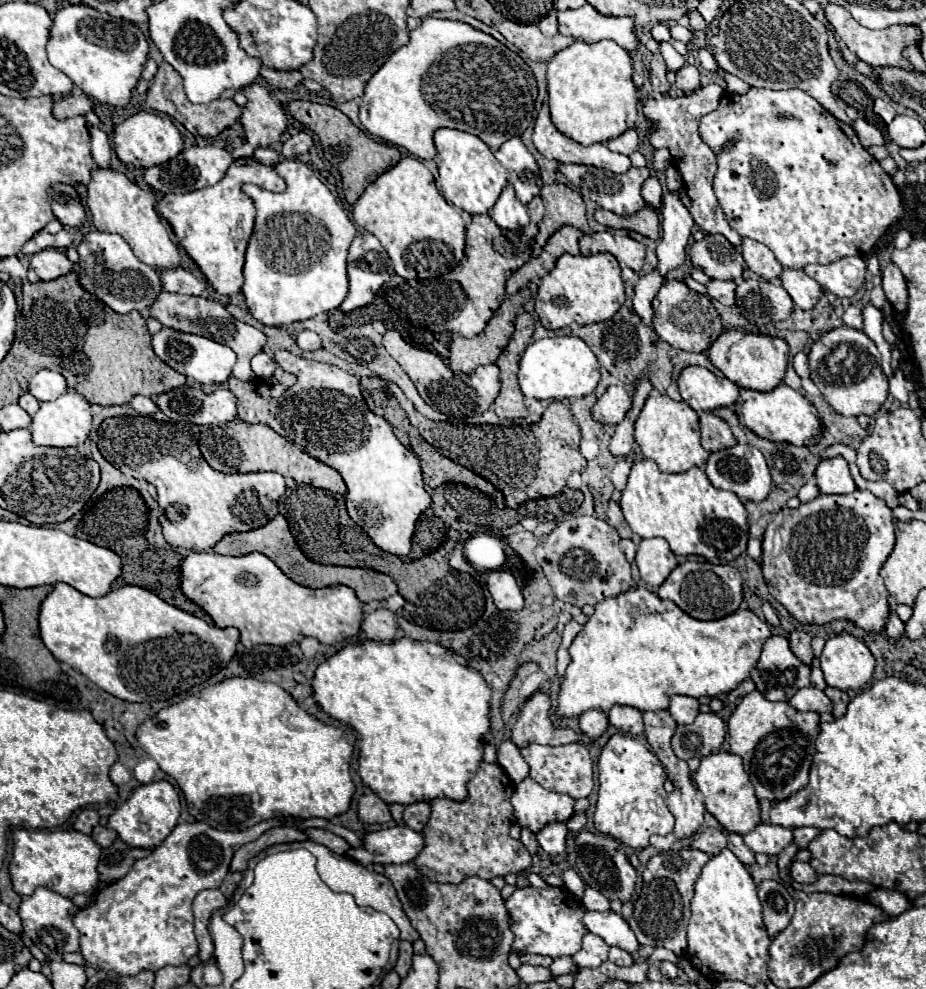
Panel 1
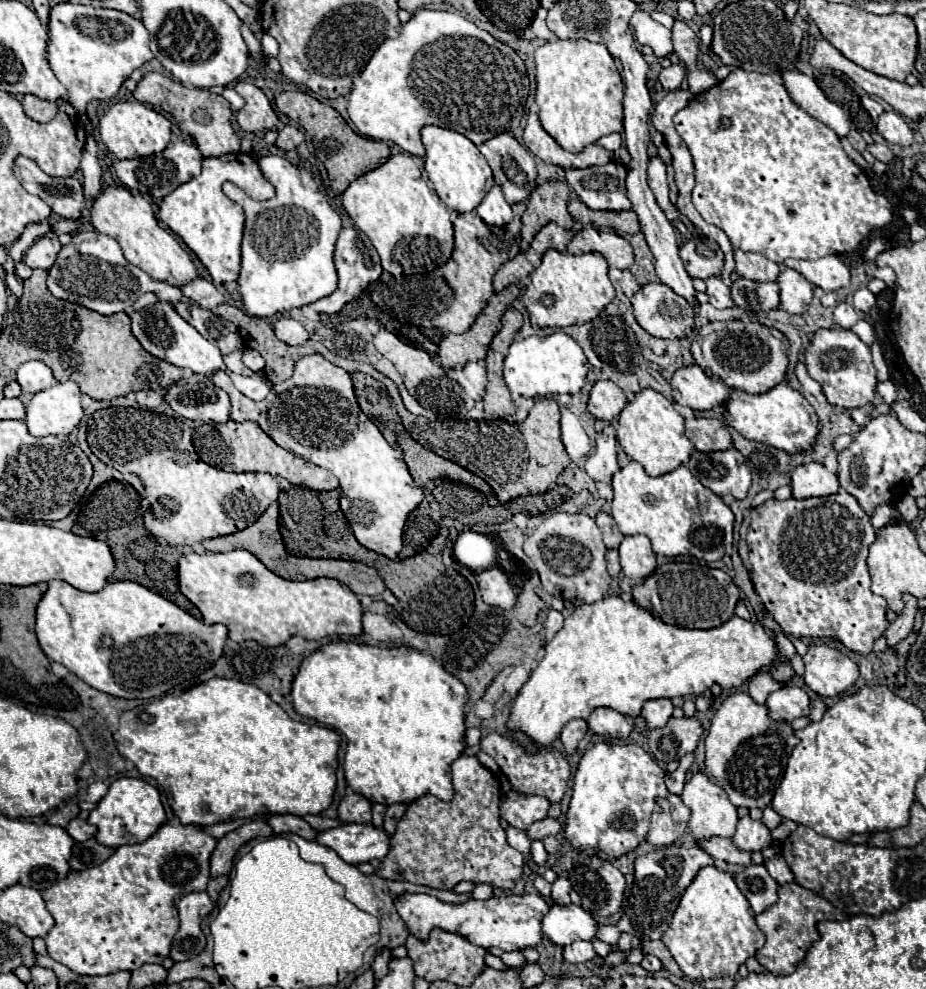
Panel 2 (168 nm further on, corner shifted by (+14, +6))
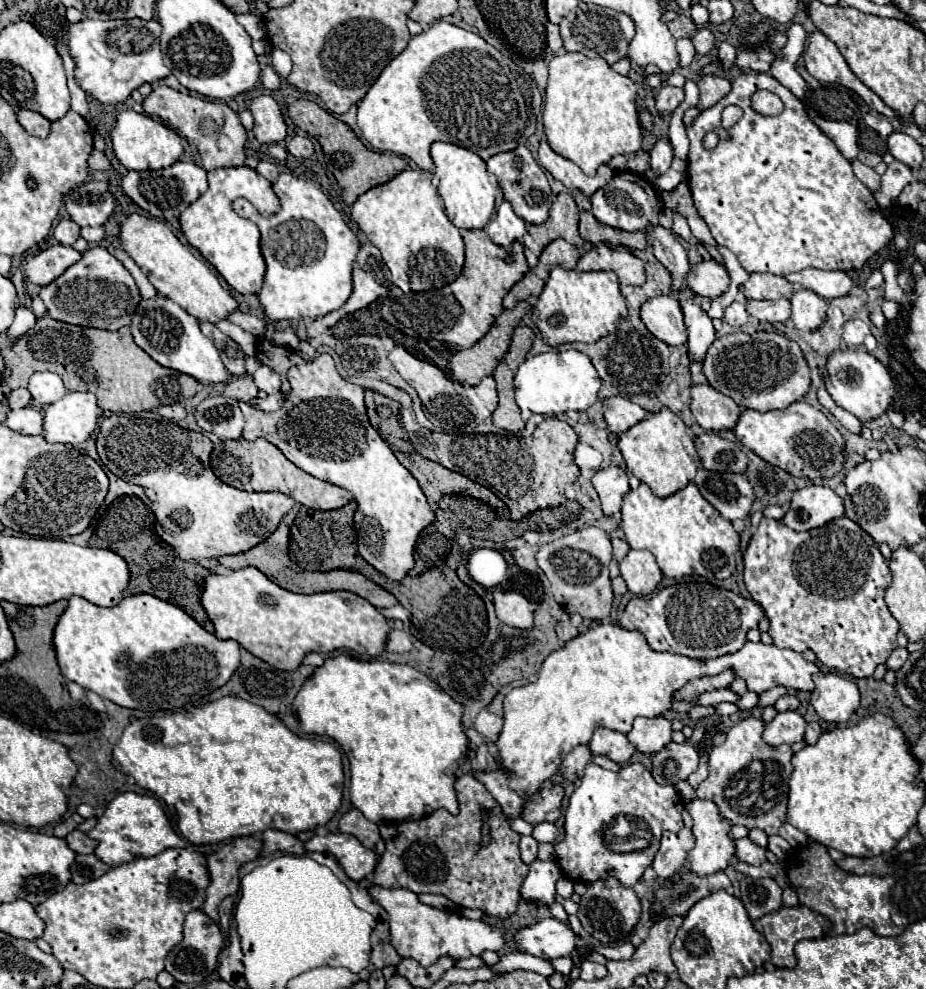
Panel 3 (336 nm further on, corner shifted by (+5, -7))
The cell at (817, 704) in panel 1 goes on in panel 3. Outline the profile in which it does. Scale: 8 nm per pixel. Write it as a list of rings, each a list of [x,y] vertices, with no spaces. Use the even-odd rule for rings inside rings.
[[[781,711],[777,717],[765,725],[763,741],[769,745],[781,745],[781,743],[797,743],[805,737],[807,721],[797,711]]]

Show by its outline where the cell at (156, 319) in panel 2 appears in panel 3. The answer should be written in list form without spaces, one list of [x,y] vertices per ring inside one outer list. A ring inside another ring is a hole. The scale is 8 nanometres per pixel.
[[[157,295],[149,301],[141,299],[131,321],[131,333],[135,343],[159,365],[191,375],[199,379],[203,385],[225,383],[231,377],[219,357],[217,347],[201,333],[197,319],[163,295]]]

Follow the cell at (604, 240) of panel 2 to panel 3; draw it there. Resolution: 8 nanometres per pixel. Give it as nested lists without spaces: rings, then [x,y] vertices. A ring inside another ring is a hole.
[[[605,243],[595,245],[587,251],[577,267],[577,271],[615,271],[621,285],[641,285],[645,281],[645,267],[639,257],[629,251],[611,249]]]

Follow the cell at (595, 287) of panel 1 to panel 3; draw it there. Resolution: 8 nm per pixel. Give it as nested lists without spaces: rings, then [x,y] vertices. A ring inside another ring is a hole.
[[[553,267],[533,309],[533,323],[549,345],[561,343],[595,343],[609,331],[615,331],[619,321],[627,317],[625,297],[619,293],[617,275],[613,271],[567,271]]]

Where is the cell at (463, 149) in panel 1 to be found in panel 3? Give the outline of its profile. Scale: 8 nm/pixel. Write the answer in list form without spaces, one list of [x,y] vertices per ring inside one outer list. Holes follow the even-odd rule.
[[[433,143],[431,157],[439,179],[439,195],[445,201],[449,221],[459,229],[483,229],[495,211],[495,195],[499,189],[497,177],[487,171],[485,161],[477,153],[451,143]]]

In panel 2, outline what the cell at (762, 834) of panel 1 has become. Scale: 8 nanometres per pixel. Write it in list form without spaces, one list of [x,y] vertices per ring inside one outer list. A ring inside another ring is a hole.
[[[744,816],[738,820],[736,834],[732,836],[732,840],[740,850],[754,852],[754,850],[766,848],[772,842],[772,836],[770,836],[770,830],[762,822],[756,822],[750,816]]]

